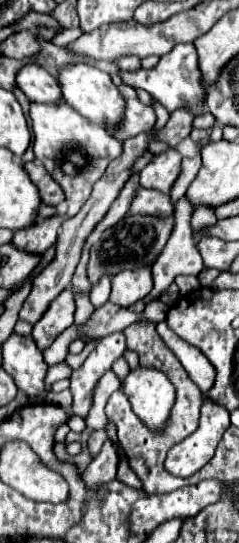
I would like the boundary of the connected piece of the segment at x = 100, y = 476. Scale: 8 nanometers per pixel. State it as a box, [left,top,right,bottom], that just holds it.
[83,440,119,488]

